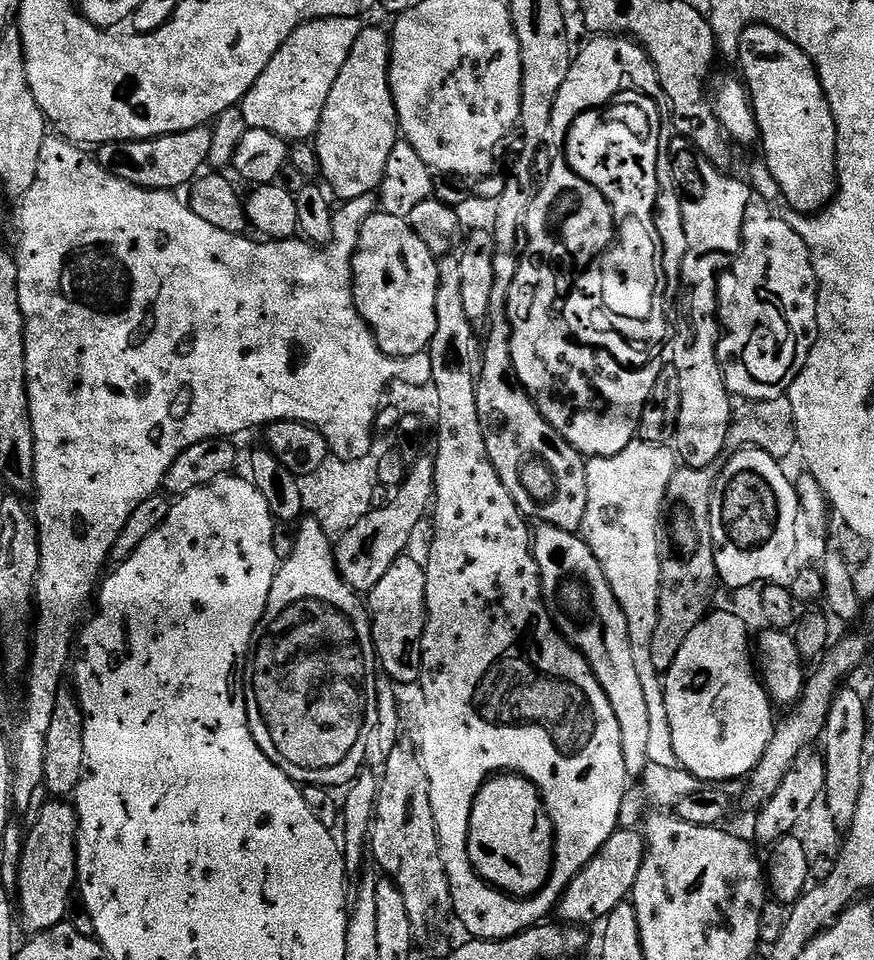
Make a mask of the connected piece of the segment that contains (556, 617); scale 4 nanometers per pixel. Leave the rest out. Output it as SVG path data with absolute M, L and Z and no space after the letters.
M541 523L539 527L534 532L532 553L540 571L544 603L552 613L552 623L557 632L582 653L606 698L610 698L614 718L618 718L622 730L622 758L626 758L626 770L629 777L640 778L650 761L648 751L651 748L653 751L654 741L650 734L646 693L642 691L641 665L632 653L626 614L588 541L576 532L555 528L552 524Z

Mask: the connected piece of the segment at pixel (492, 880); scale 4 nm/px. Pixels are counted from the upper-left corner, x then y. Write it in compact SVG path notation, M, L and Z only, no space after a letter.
M497 774L478 790L470 810L468 853L474 870L487 884L517 898L541 892L552 873L556 831L533 784L515 774Z

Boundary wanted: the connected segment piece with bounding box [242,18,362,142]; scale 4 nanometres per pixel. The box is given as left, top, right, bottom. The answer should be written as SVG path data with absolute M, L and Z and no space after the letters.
M326 18L310 20L294 30L278 54L270 58L270 66L262 70L258 82L254 82L252 89L244 95L245 125L270 130L270 134L289 142L311 141L316 135L316 127L320 125L326 98L330 98L334 81L342 66L346 66L346 58L350 58L354 42L358 42L361 27L357 18Z

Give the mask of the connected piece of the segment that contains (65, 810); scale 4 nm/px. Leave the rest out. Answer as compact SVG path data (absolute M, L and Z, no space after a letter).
M52 798L40 808L32 829L27 829L24 838L24 849L20 851L20 866L16 873L15 891L20 891L18 896L18 916L24 919L24 924L29 928L29 933L45 932L54 926L65 923L68 912L68 903L78 888L76 878L76 835L78 834L78 818L75 807L60 798Z

